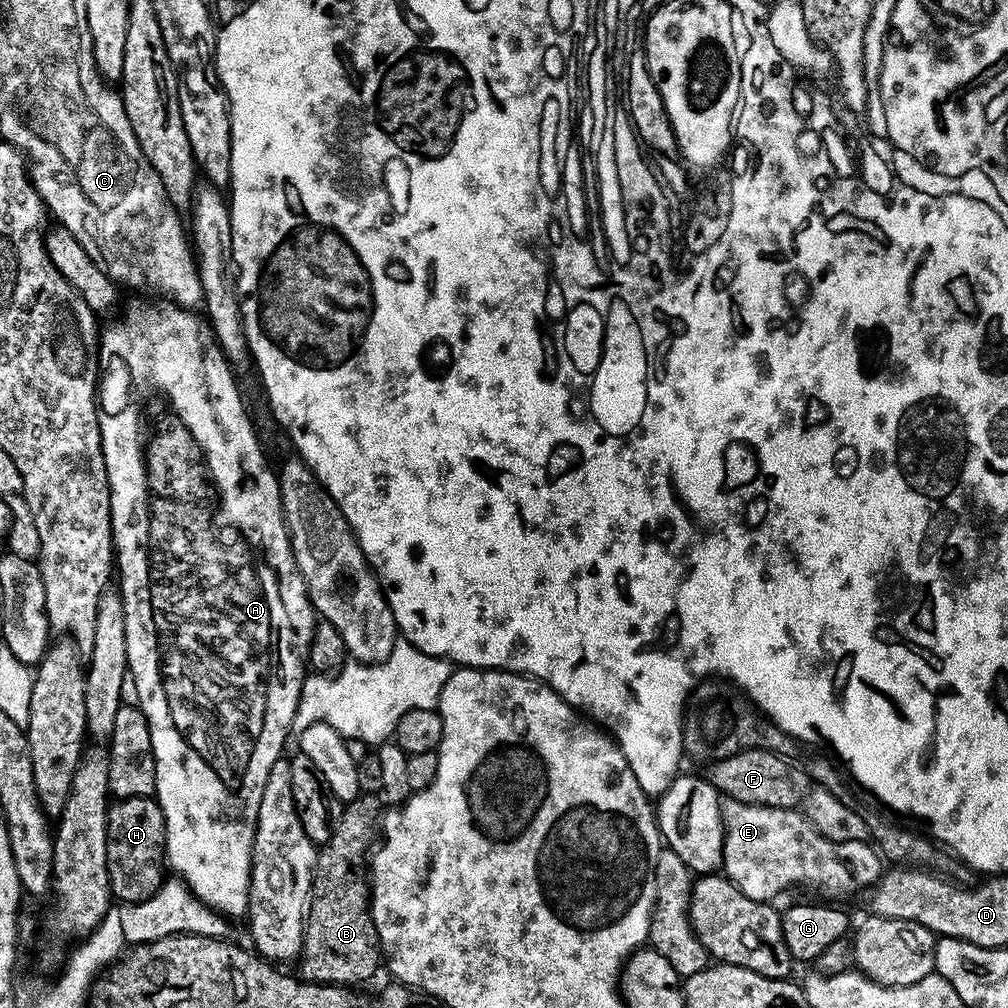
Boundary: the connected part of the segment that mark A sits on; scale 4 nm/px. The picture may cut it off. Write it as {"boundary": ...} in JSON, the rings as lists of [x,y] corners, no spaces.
{"boundary":[[[172,302],[161,305],[159,308],[156,304],[136,304],[129,310],[128,320],[112,324],[108,329],[105,327],[100,333],[100,445],[110,490],[114,568],[117,573],[120,571],[118,587],[126,610],[128,670],[132,672],[137,686],[138,706],[146,714],[146,722],[150,726],[150,742],[156,759],[154,799],[160,804],[166,822],[164,854],[167,867],[191,888],[201,903],[213,911],[228,918],[243,917],[248,911],[258,805],[262,802],[262,789],[266,787],[270,766],[282,759],[283,752],[280,751],[292,732],[292,719],[304,685],[308,651],[318,613],[308,601],[308,591],[292,553],[284,507],[280,501],[280,481],[277,473],[268,469],[268,460],[260,449],[252,420],[244,409],[240,388],[232,377],[233,365],[217,344],[211,327],[201,317],[200,321],[195,311]]]}

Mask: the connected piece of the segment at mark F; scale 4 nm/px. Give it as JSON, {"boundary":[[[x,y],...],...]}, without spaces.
{"boundary":[[[751,748],[730,758],[711,761],[706,778],[721,797],[737,800],[743,804],[761,804],[771,808],[791,808],[803,805],[810,787],[810,777],[803,767],[791,759],[770,754],[766,750]]]}

